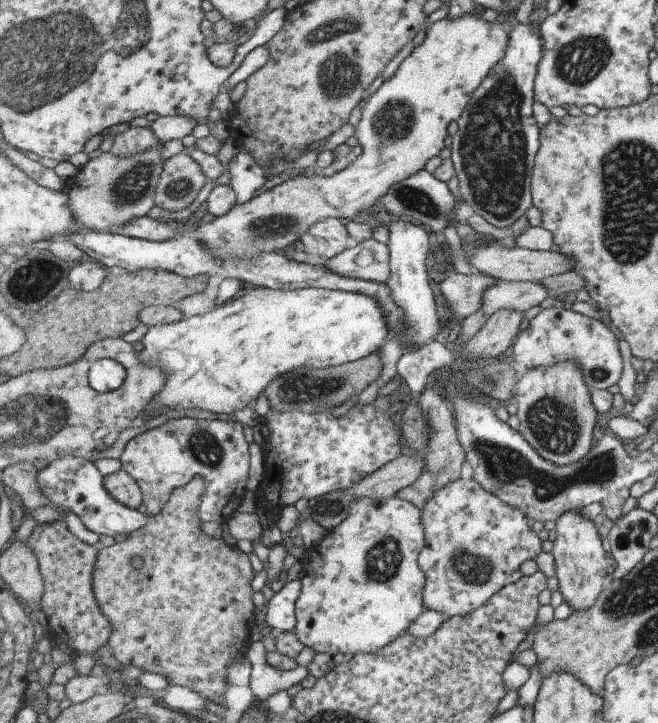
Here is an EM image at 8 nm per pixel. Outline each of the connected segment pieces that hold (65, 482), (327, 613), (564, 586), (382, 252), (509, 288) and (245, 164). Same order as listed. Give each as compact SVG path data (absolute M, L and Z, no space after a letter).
M65 457L48 465L40 471L40 488L57 506L75 513L93 532L117 537L119 534L132 534L148 520L152 520L150 513L144 514L142 510L136 510L121 504L110 495L106 488L106 478L98 470L95 462L81 457Z
M400 496L378 501L369 497L360 499L351 510L350 517L338 528L331 529L321 540L318 546L308 550L308 558L303 562L303 594L297 605L298 629L295 631L298 638L304 642L306 647L311 648L316 653L328 653L335 656L336 654L352 654L354 657L358 654L378 654L388 644L394 644L402 635L410 632L412 624L419 620L420 616L428 610L426 606L426 586L429 583L429 577L426 575L421 566L421 555L426 548L426 526L422 520L422 510L408 500L402 500Z
M578 508L566 512L557 521L552 553L556 561L560 592L565 602L574 608L574 613L592 610L602 596L602 584L608 574L608 560L602 548L602 532L603 529L598 528L598 524L592 518L586 518Z
M366 240L322 263L322 266L354 280L385 283L392 278L392 254L389 244Z
M502 281L486 290L482 312L491 318L502 310L528 312L551 297L546 284L531 281Z
M252 154L232 158L227 169L232 172L232 188L238 194L236 206L244 206L250 200L258 198L258 190L268 180L264 166Z

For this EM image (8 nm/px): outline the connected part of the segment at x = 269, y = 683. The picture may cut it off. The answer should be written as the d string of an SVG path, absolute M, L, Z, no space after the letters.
M261 641L253 644L248 656L253 665L251 686L255 693L255 700L263 706L268 706L267 701L270 696L284 690L290 691L292 686L300 685L310 676L308 666L286 671L268 664L268 648Z

